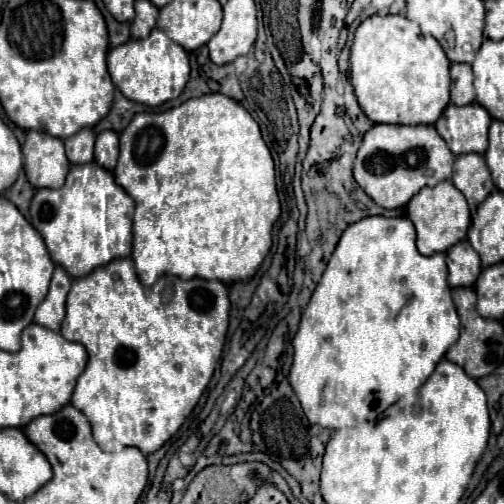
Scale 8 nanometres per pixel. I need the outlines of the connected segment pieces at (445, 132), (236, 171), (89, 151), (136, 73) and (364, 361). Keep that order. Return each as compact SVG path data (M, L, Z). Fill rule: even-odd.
M450 103L434 127L454 155L484 155L484 151L488 149L490 121L490 113L478 103L470 103L464 107L456 107Z
M210 93L196 99L188 99L180 107L174 107L164 113L138 113L128 123L128 127L120 133L120 159L114 169L114 181L120 185L134 201L136 201L136 213L134 213L134 241L132 241L132 261L136 267L136 275L140 283L150 287L156 283L158 277L174 275L180 279L216 279L224 285L232 285L244 279L254 277L254 273L264 263L264 257L272 249L272 227L276 219L280 217L280 199L276 191L276 171L274 171L274 159L270 155L268 145L262 139L258 123L252 119L252 115L234 99L222 95L222 93Z
M92 129L78 131L76 135L64 139L64 145L68 151L68 161L72 165L90 163L94 159L94 139L96 139L96 135Z
M154 29L146 39L132 39L124 45L110 49L108 73L112 75L112 83L116 83L116 87L126 99L158 107L164 101L176 99L188 83L188 53L180 45L176 45L166 31Z
M368 217L362 219L358 223L352 223L352 227L348 227L344 231L344 235L340 237L340 243L336 247L336 251L332 253L328 267L320 279L320 283L316 285L312 299L302 315L300 321L300 329L292 341L294 345L294 363L290 369L290 385L296 391L296 397L300 399L300 405L304 407L304 415L310 423L318 423L320 427L328 427L328 429L342 429L342 427L354 427L362 421L372 421L378 419L390 405L394 405L400 397L408 395L408 393L416 393L420 389L420 385L434 373L436 365L440 359L444 359L448 347L452 343L456 343L458 335L460 335L460 319L456 315L454 303L452 303L452 295L450 295L450 287L448 287L448 269L446 269L446 257L442 253L424 257L418 253L416 249L416 229L412 225L412 221L408 217Z

